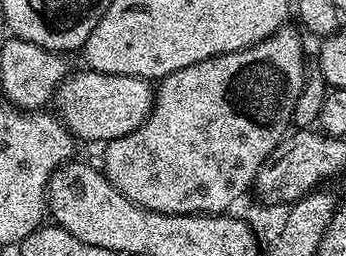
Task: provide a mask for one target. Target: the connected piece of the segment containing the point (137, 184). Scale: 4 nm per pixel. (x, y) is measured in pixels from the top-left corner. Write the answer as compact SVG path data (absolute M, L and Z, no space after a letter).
M289 28L277 30L272 34L236 52L227 54L217 54L203 62L192 64L188 68L180 68L172 72L166 78L157 83L154 91L154 106L150 109L149 116L142 121L140 126L128 132L128 136L117 138L105 143L102 154L101 165L104 167L106 179L112 183L128 200L132 200L138 206L143 206L145 210L155 210L161 214L221 214L229 211L230 205L241 196L245 190L249 191L254 184L254 178L258 175L258 169L266 163L266 158L272 151L282 143L287 137L294 121L294 105L300 96L302 86L308 77L306 62L302 59L302 42L298 39L298 34Z

